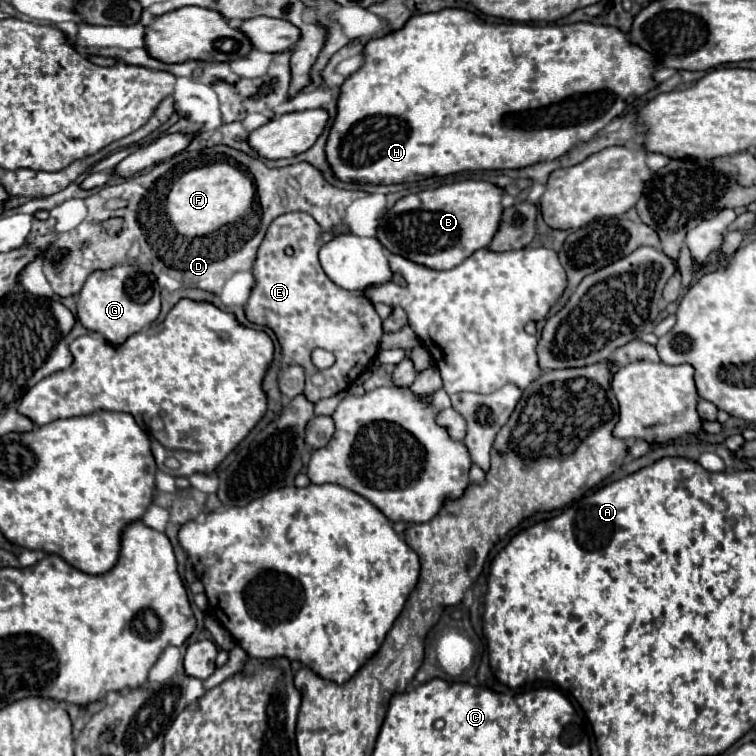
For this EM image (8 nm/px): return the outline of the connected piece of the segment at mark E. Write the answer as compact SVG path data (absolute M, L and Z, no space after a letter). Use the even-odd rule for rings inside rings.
M288 212L274 218L252 264L256 284L244 306L246 318L252 324L268 326L276 334L280 342L280 368L302 364L306 372L304 396L310 402L344 392L360 374L364 374L378 356L384 332L372 302L358 290L338 288L322 270L318 252L332 238L334 234L322 230L306 212ZM318 346L336 356L334 366L322 370L322 386L312 384L312 374L320 370L312 364L310 352Z

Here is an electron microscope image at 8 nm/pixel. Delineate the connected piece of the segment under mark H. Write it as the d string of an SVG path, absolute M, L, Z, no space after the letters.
M446 8L434 14L416 14L406 26L398 32L392 32L384 38L374 38L366 44L366 62L360 70L348 76L342 84L342 92L338 98L338 116L330 128L330 136L326 142L326 156L334 168L334 174L344 182L358 184L400 184L400 182L416 182L432 176L448 176L458 172L476 172L476 170L516 170L526 168L538 162L556 160L572 150L572 146L580 142L592 140L604 126L608 126L614 118L618 118L638 96L644 96L652 88L658 86L654 80L654 72L662 66L654 56L642 52L636 44L626 40L626 34L614 26L578 22L578 24L522 24L522 22L484 22L470 14L470 10L462 8Z

